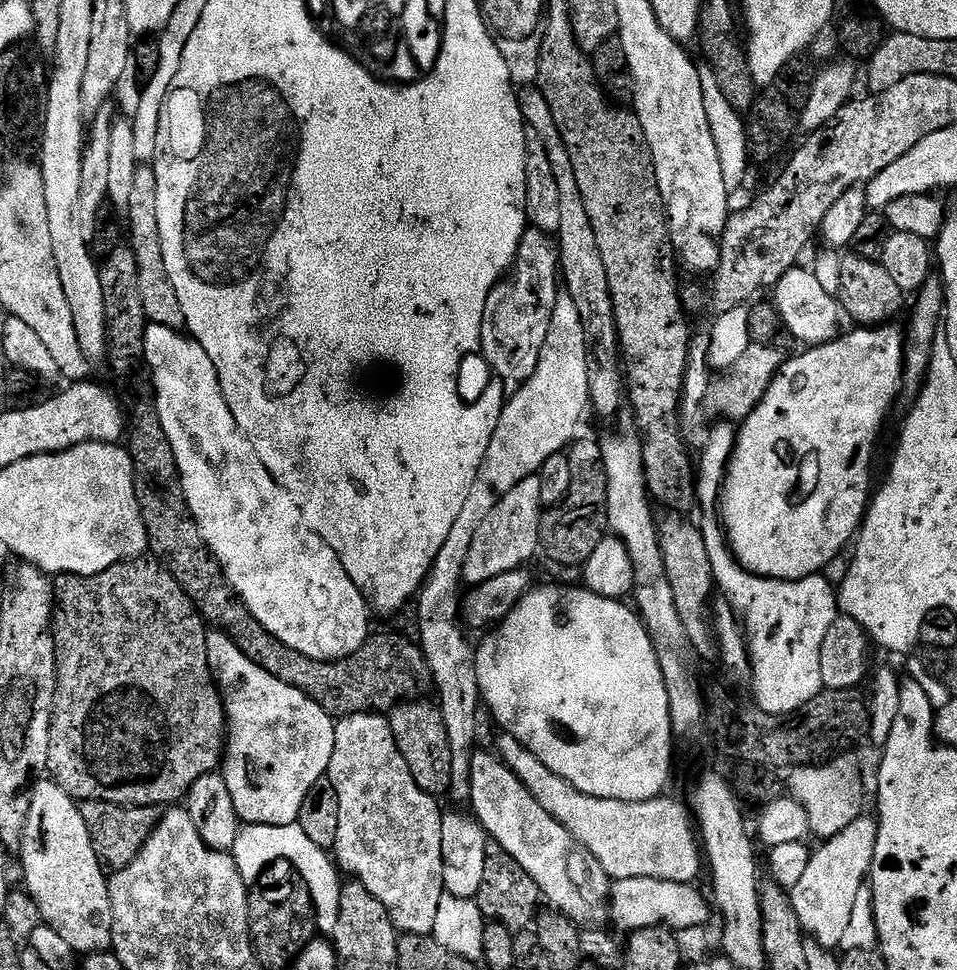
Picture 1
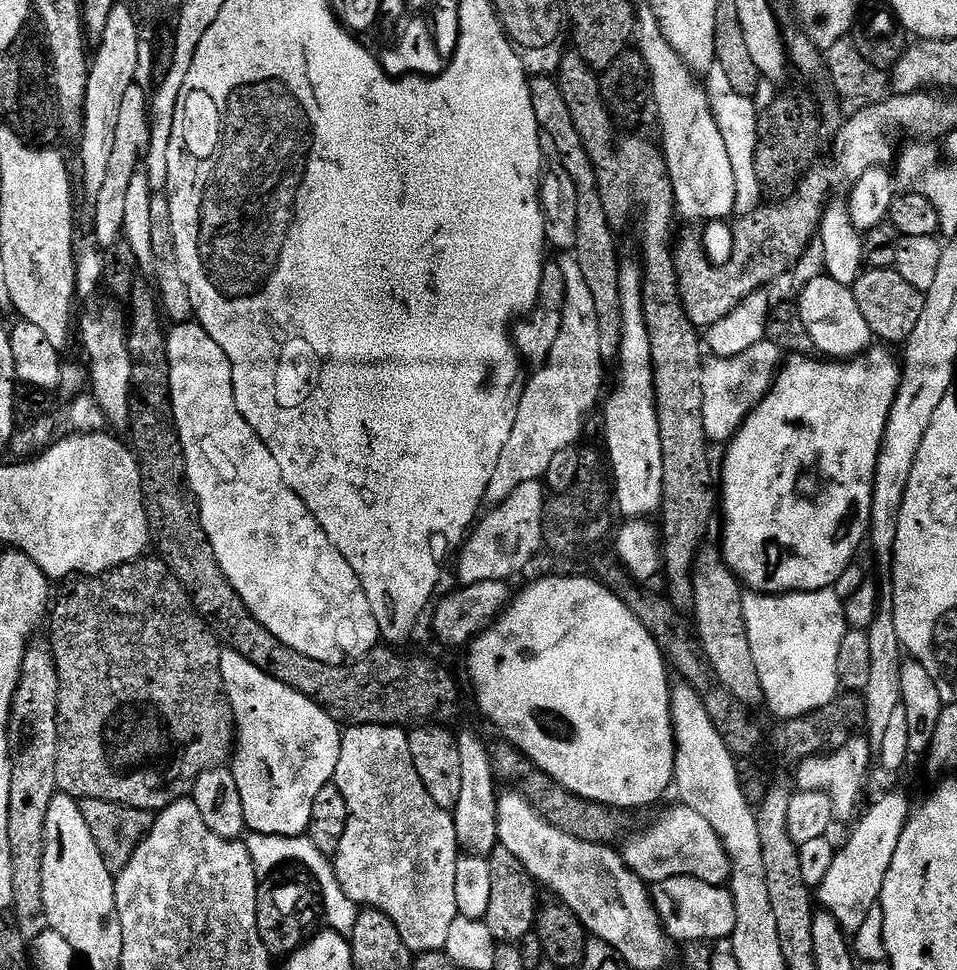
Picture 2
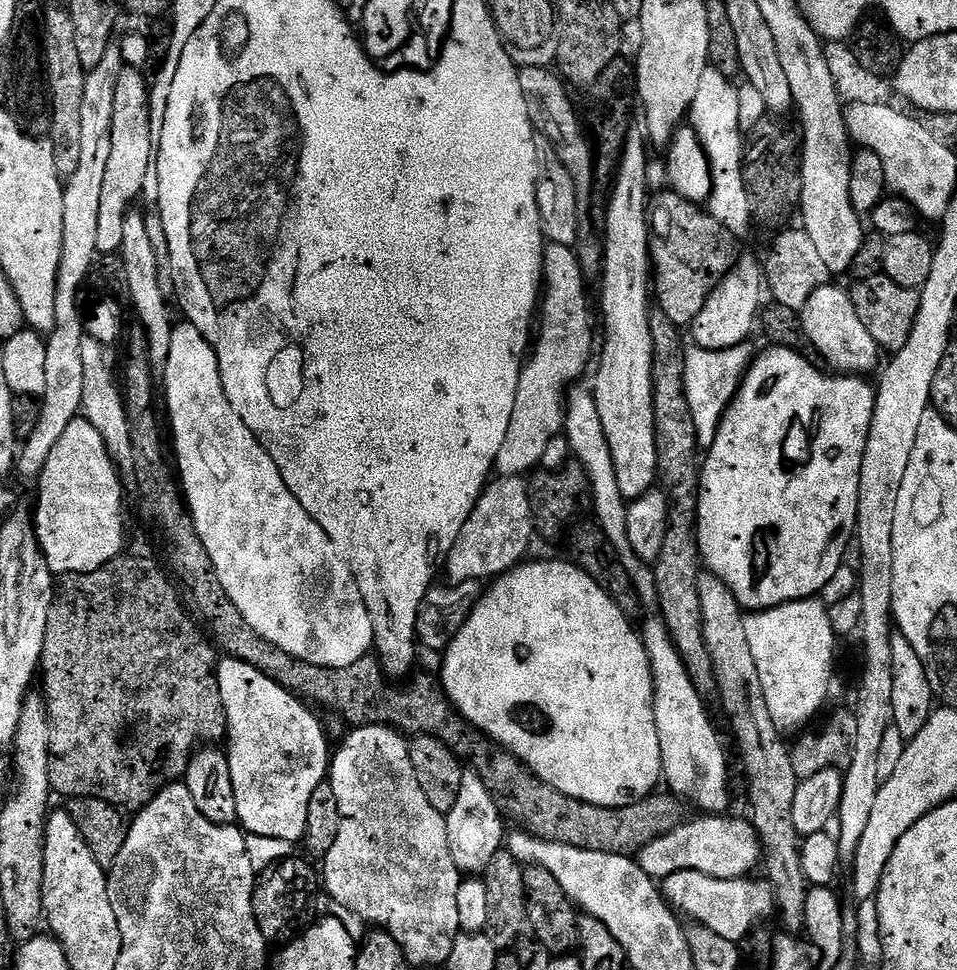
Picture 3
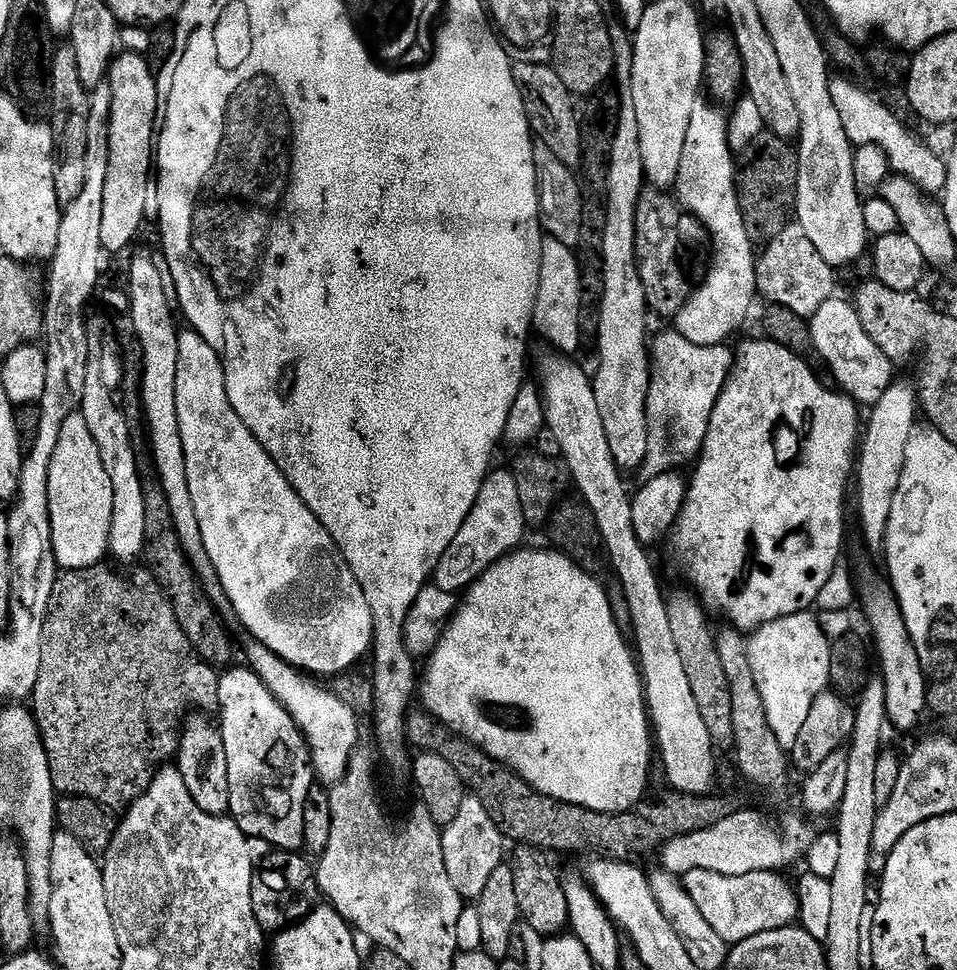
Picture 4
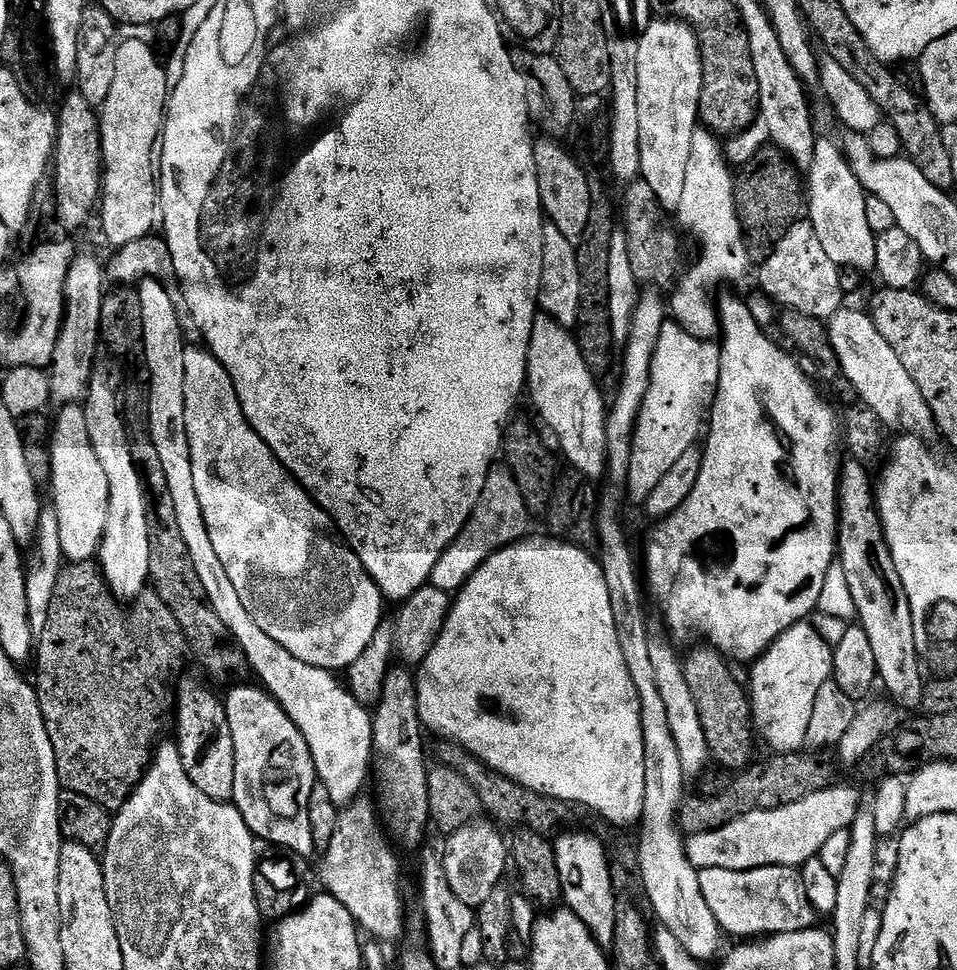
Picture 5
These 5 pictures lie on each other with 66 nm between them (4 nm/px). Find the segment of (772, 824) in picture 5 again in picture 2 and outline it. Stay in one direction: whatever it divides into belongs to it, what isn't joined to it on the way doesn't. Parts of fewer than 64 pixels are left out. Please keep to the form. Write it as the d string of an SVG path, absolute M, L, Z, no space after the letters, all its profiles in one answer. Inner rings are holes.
M683 806L668 808L645 832L632 836L622 847L624 865L645 882L675 876L693 876L707 884L723 885L730 876L730 861L718 834L706 818Z

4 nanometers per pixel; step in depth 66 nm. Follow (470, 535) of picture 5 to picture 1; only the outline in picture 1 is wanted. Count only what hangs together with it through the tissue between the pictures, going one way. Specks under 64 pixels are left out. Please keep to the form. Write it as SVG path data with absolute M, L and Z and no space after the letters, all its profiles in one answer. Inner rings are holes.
M520 488L510 490L486 514L486 522L478 526L478 534L474 534L474 542L470 542L470 554L466 554L463 583L475 586L490 578L498 578L498 574L513 572L516 568L524 568L532 555L537 555L540 546L540 518L542 505L536 494L520 496Z

